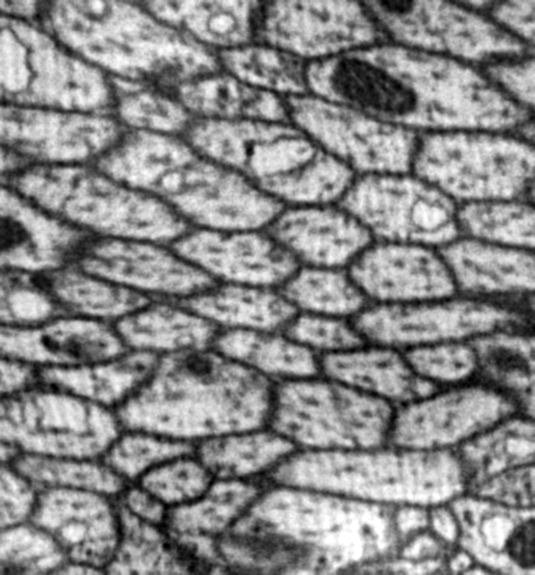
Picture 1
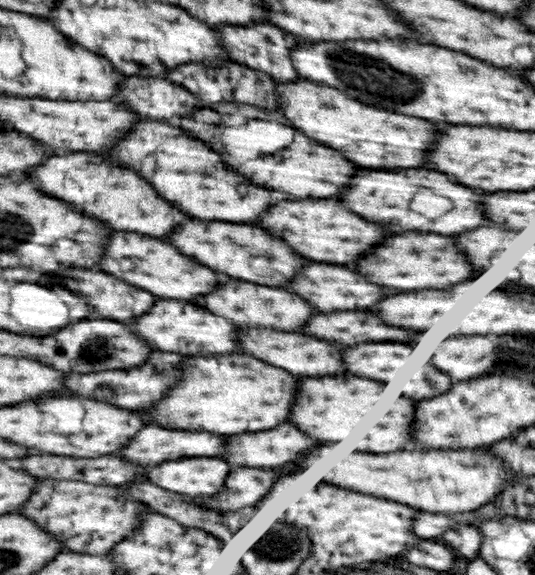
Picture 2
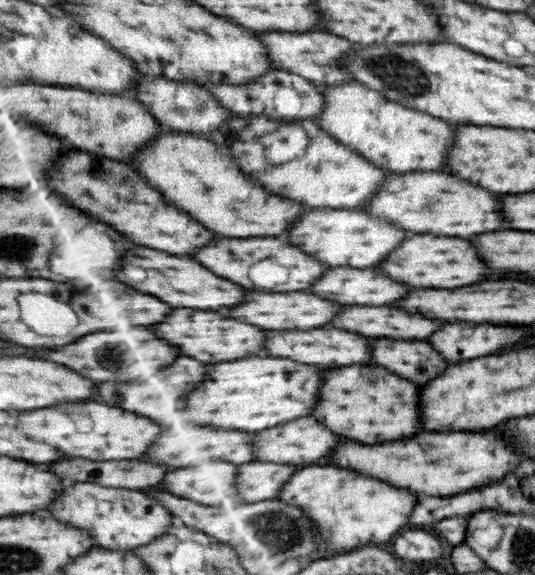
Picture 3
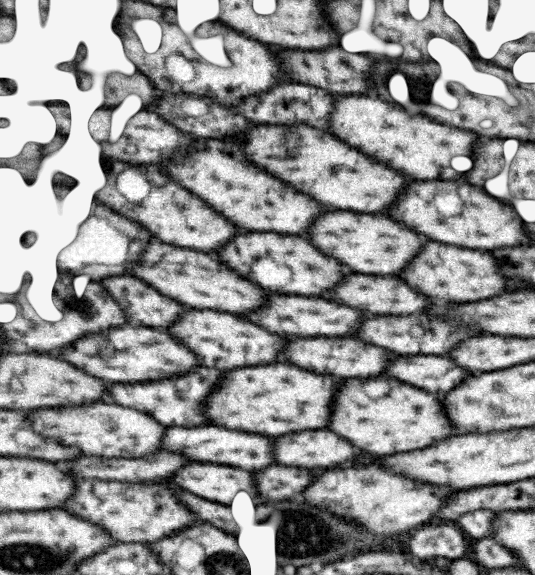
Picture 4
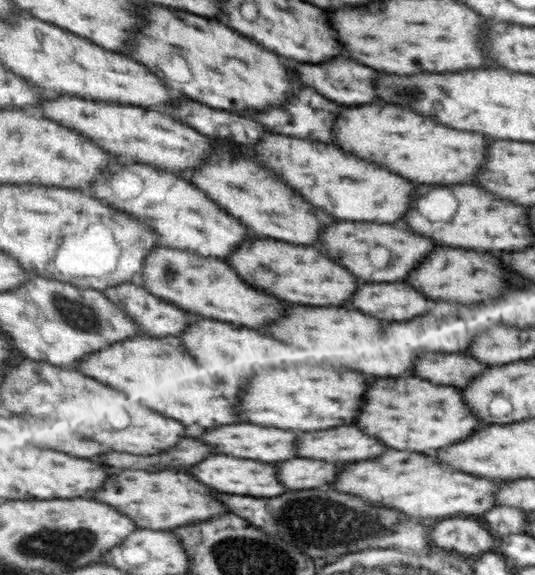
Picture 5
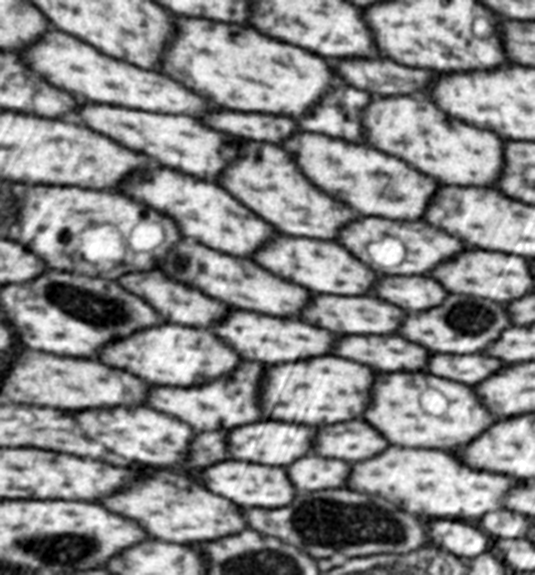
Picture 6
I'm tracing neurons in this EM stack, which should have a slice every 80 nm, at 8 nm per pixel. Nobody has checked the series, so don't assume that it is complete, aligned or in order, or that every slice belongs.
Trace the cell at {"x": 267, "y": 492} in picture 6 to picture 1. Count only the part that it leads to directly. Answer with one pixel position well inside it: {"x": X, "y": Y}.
{"x": 183, "y": 481}

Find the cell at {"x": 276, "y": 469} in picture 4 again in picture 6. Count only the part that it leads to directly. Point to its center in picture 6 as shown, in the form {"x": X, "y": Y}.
{"x": 315, "y": 474}

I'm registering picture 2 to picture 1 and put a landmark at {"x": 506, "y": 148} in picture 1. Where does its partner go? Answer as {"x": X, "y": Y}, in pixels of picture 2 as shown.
{"x": 518, "y": 141}

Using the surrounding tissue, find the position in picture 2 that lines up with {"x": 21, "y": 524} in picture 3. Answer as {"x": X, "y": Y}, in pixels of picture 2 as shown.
{"x": 9, "y": 523}

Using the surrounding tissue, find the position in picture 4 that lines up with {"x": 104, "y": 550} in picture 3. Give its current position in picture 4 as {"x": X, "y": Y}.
{"x": 102, "y": 548}

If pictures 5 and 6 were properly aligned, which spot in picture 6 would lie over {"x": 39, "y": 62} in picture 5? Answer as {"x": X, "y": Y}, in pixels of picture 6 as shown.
{"x": 53, "y": 69}

